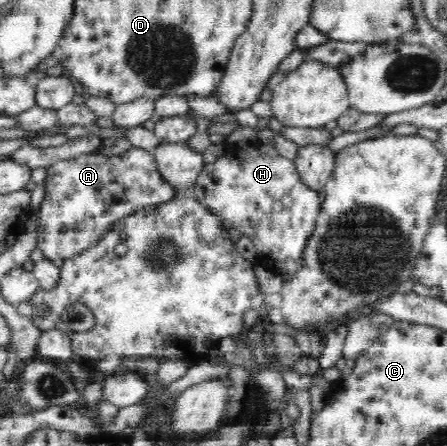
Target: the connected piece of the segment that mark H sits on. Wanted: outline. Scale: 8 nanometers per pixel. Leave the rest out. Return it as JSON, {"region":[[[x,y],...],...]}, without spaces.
{"region":[[[258,142],[258,147],[246,147],[234,157],[220,156],[214,163],[205,163],[192,189],[192,196],[219,217],[222,225],[238,227],[240,233],[252,239],[258,253],[266,253],[272,263],[276,261],[277,277],[290,281],[301,269],[305,246],[318,221],[322,195],[301,180],[293,159],[280,155],[268,144]]]}

